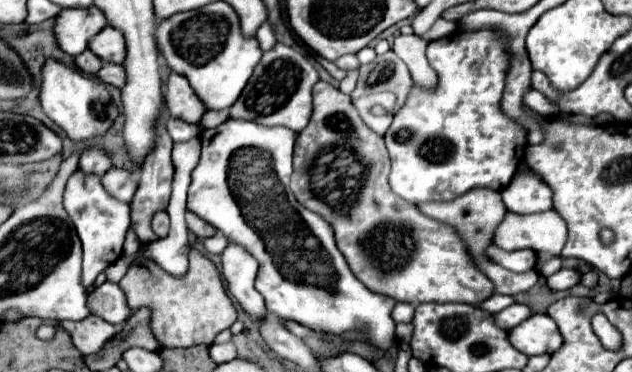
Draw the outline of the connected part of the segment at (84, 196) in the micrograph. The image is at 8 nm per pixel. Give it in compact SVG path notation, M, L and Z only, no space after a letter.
M75 171L65 187L63 193L63 207L69 213L71 221L75 223L75 231L83 243L83 271L81 271L81 283L85 287L91 287L99 273L103 273L111 263L115 263L121 257L121 247L125 233L129 229L129 205L119 203L117 199L111 199L107 191L103 191L101 179L93 175L83 175Z

